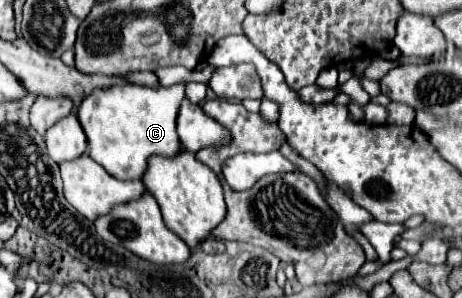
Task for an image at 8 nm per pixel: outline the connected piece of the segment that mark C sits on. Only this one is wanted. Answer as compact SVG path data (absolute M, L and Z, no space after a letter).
M185 82L173 84L169 88L147 88L129 84L95 90L79 106L79 122L87 132L87 142L91 148L89 156L119 180L141 180L143 174L147 172L151 156L179 156L183 152L183 144L177 136L177 116L183 98L185 98Z

